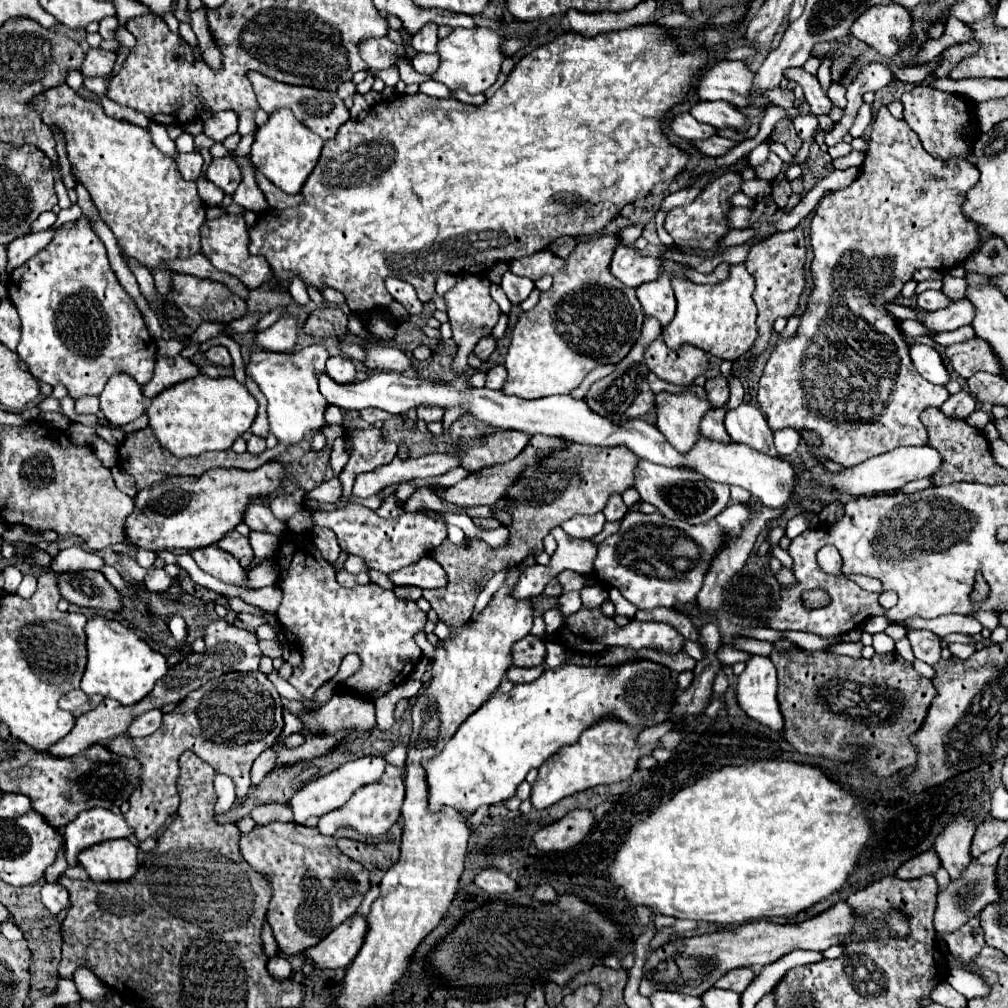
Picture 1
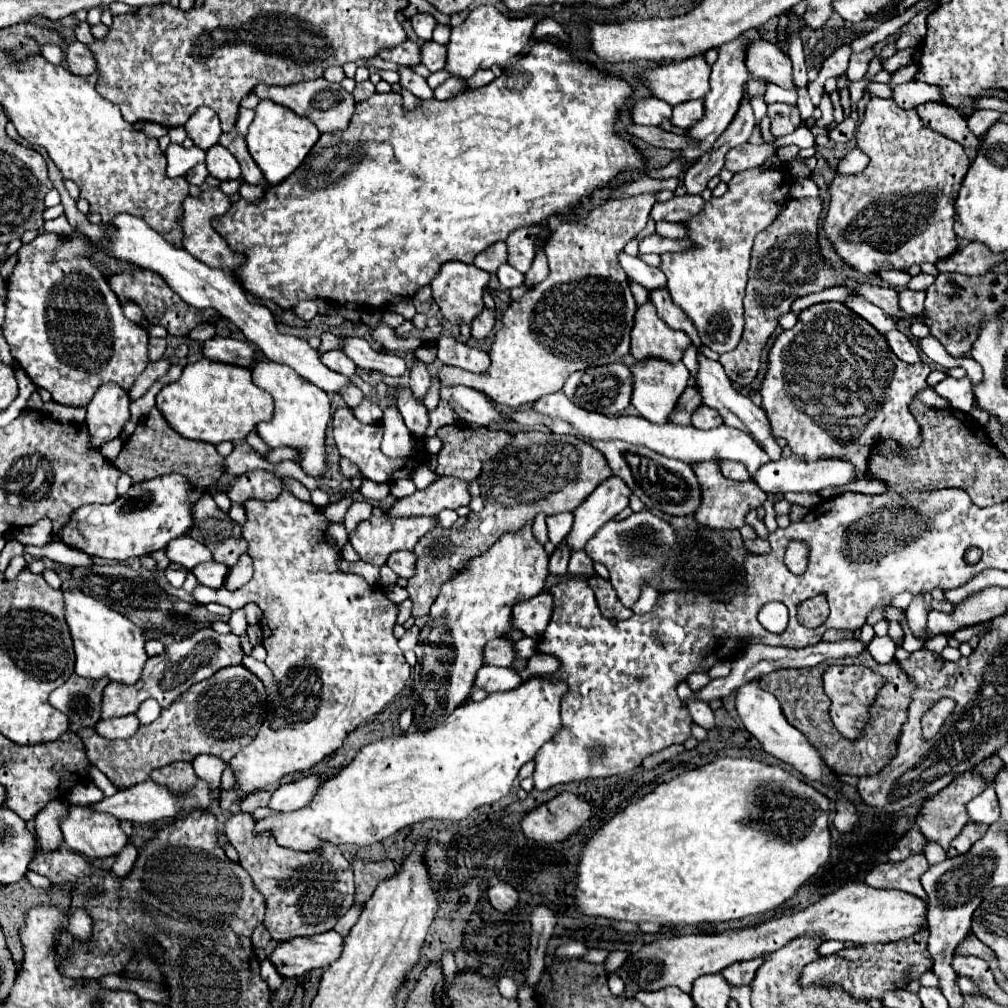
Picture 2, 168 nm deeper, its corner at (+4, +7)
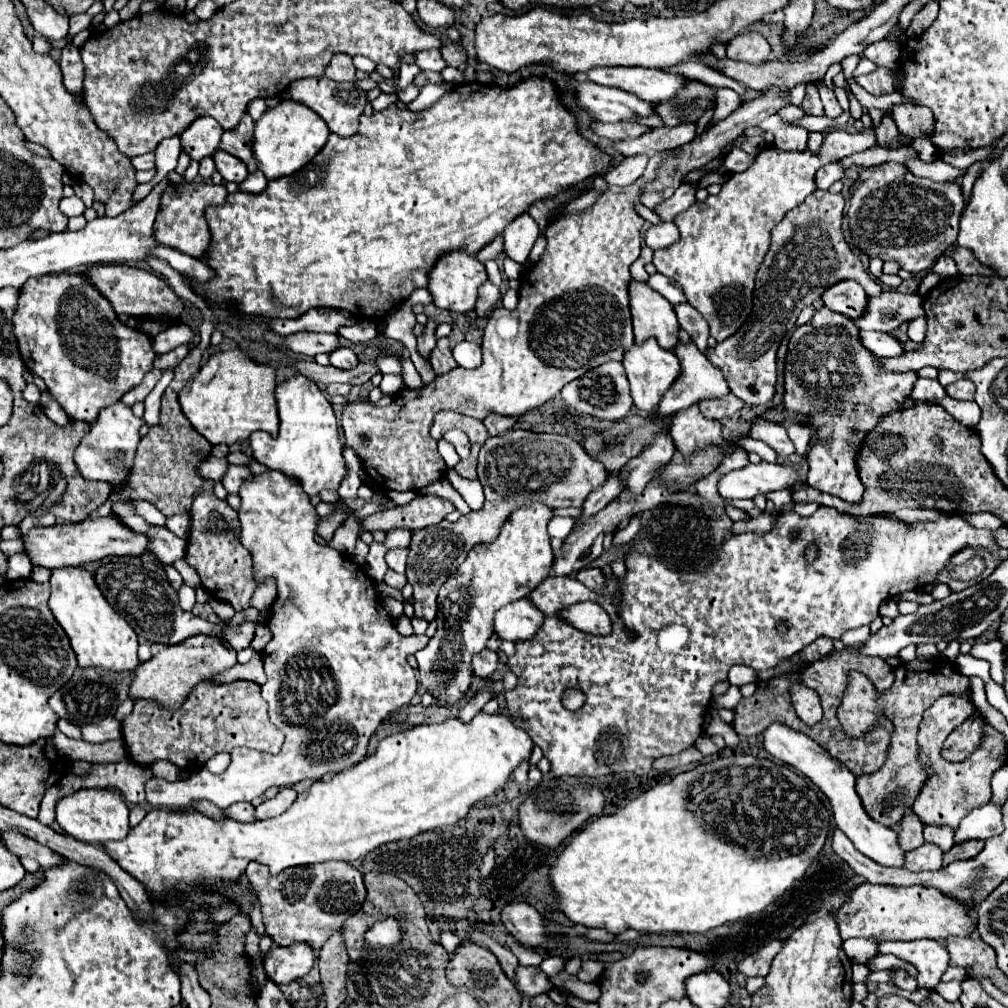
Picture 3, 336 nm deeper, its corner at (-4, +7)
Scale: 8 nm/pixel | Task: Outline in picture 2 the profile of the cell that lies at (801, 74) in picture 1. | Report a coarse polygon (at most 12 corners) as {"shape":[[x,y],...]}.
{"shape":[[751,41],[745,65],[751,77],[795,89],[791,59],[769,41]]}

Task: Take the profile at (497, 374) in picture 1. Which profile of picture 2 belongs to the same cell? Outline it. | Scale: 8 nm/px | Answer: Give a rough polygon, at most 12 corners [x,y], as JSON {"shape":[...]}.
{"shape":[[455,337],[437,341],[439,361],[471,373],[489,367],[489,355]]}

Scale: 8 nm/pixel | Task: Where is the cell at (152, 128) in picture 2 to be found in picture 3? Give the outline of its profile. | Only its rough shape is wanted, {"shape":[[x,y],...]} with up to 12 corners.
{"shape":[[149,152],[131,158],[137,170],[155,167],[155,154]]}

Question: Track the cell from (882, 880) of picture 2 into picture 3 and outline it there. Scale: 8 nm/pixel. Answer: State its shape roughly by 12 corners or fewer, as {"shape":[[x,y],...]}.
{"shape":[[933,843],[905,853],[909,871],[941,869],[943,851]]}

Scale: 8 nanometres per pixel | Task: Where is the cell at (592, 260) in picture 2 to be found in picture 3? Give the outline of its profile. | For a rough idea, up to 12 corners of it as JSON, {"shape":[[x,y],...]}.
{"shape":[[627,187],[547,225],[483,365],[387,407],[347,403],[365,473],[395,491],[445,477],[443,411],[525,415],[633,347]]}

